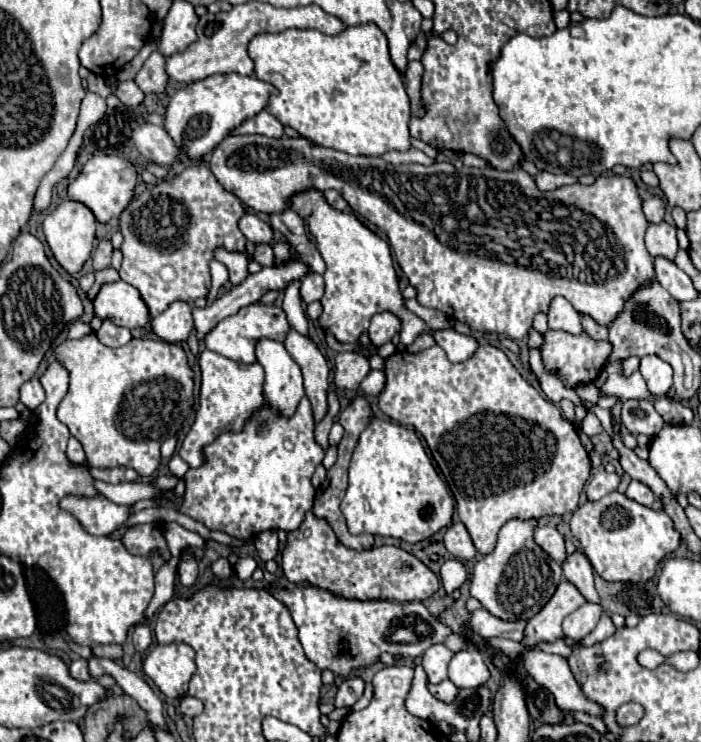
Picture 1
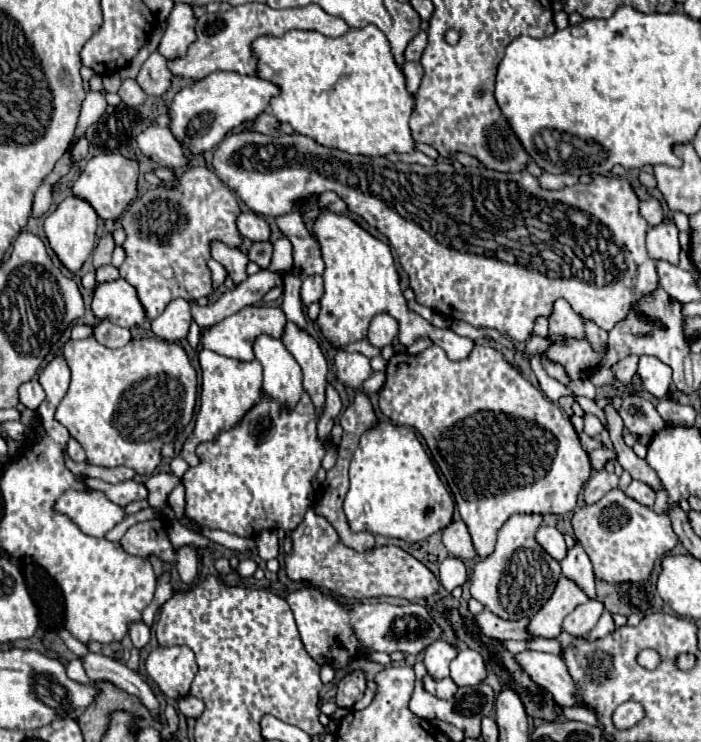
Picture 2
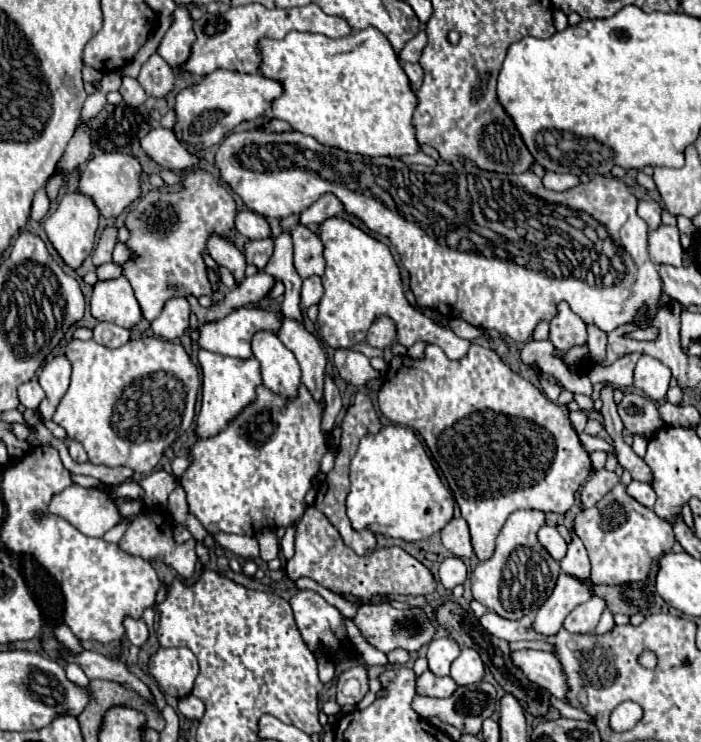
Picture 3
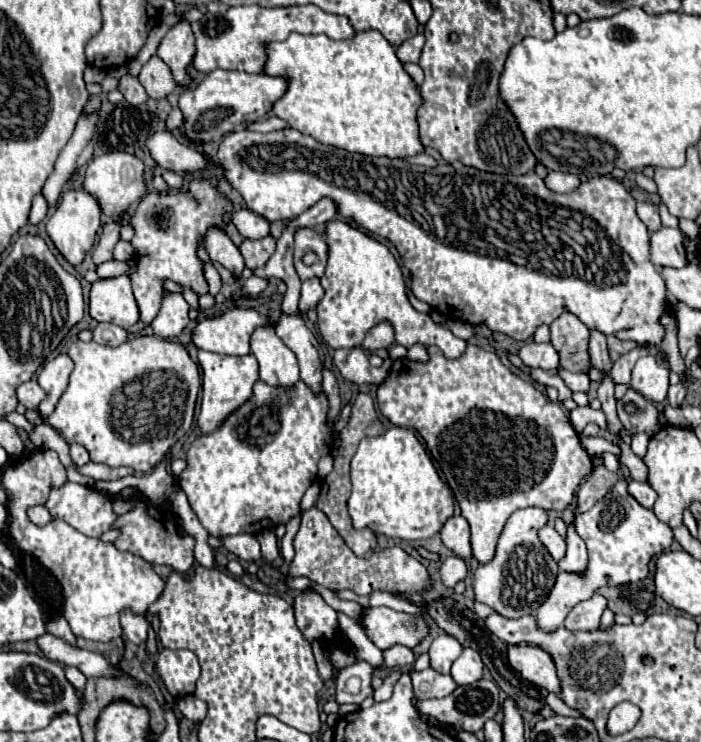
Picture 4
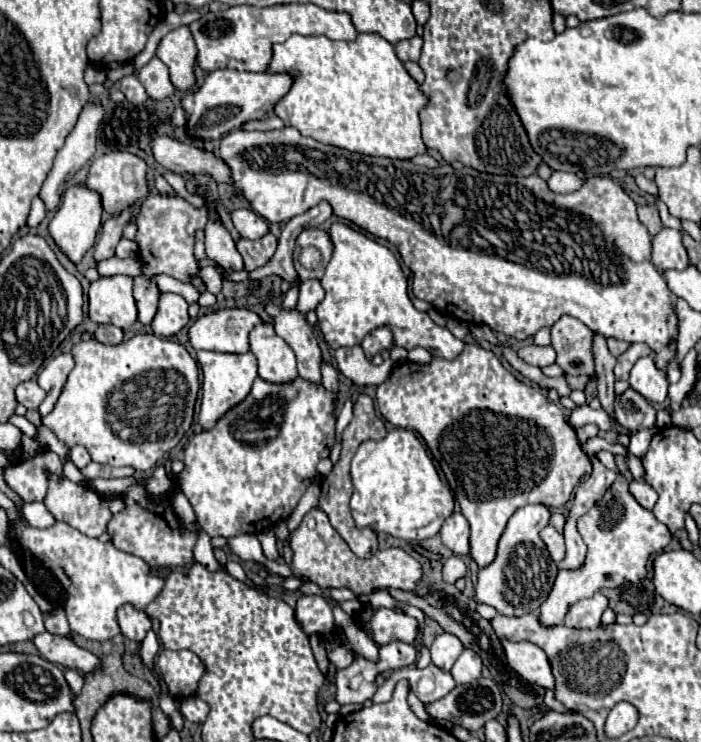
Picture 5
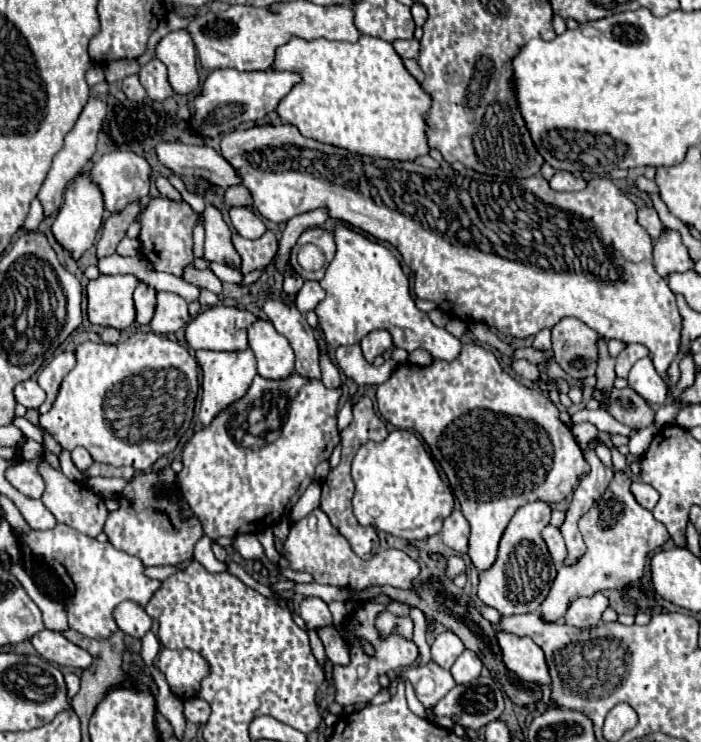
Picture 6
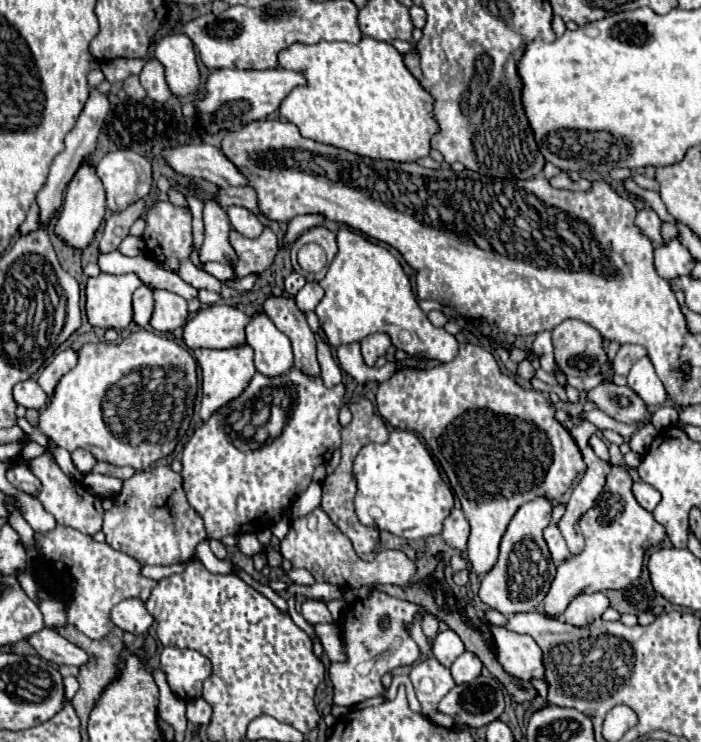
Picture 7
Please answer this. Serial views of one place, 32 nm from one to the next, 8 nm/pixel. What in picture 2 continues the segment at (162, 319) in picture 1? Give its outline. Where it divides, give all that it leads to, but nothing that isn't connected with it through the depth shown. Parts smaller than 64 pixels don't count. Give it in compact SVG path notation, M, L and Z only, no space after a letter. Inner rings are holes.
M176 298L156 320L152 320L152 332L162 340L176 342L188 336L190 320L190 304L184 298Z

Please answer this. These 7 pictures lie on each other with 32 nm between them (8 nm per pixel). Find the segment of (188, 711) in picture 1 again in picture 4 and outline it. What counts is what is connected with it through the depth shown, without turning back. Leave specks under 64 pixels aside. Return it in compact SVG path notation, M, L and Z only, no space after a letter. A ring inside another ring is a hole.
M186 696L180 700L180 712L192 722L200 722L208 714L208 706L196 696Z

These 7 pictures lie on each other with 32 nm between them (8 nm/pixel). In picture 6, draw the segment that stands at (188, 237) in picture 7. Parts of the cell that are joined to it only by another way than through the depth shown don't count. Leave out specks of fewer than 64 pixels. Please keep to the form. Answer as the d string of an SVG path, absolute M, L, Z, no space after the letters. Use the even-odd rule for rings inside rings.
M154 198L140 214L140 222L142 232L138 238L142 242L144 256L154 264L154 268L164 268L164 272L180 276L182 268L192 264L192 228L198 222L192 208L186 202L178 204L168 198Z

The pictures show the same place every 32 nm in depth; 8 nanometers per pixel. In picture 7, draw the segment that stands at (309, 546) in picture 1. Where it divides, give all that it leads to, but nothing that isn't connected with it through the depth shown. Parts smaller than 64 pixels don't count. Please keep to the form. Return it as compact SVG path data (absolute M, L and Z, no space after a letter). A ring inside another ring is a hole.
M316 508L310 516L298 516L290 524L290 532L280 542L280 554L292 562L292 568L306 568L316 582L328 582L342 588L360 588L376 584L396 584L406 586L416 572L414 562L400 550L380 550L376 562L364 562L356 556L352 542L344 536L328 518L322 508Z

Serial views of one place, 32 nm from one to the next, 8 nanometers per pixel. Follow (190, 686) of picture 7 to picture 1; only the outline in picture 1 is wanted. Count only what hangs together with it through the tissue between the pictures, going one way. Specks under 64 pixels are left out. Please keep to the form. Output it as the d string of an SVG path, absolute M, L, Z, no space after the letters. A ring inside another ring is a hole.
M188 644L156 646L144 660L144 674L172 700L186 696L194 672L194 650Z

